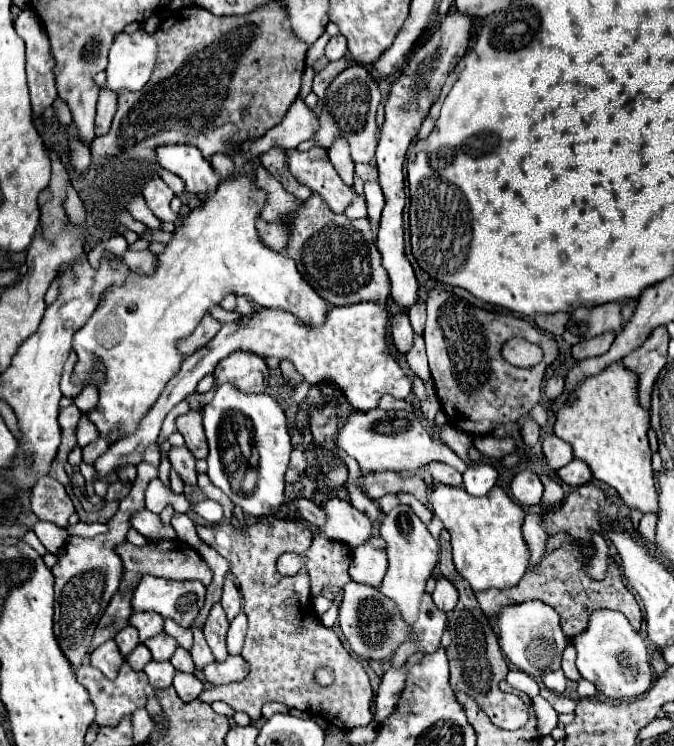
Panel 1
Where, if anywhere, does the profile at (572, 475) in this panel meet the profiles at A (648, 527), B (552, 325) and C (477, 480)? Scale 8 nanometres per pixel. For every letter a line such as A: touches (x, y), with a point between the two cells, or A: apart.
A: apart
B: apart
C: apart

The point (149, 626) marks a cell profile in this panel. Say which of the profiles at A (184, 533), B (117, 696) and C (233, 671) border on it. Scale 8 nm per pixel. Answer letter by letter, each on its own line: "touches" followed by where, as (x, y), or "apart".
A: apart
B: apart
C: apart

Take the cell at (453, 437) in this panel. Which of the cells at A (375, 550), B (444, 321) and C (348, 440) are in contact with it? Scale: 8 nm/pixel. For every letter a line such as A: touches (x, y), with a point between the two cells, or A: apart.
A: apart
B: touches (459, 429)
C: touches (456, 454)

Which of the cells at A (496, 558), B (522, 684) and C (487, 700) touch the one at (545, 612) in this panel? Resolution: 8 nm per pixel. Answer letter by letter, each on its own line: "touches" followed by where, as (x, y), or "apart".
A: apart
B: touches (528, 675)
C: touches (501, 649)

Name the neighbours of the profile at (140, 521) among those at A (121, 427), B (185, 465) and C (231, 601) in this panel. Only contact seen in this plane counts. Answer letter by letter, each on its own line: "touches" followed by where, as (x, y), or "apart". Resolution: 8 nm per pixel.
A: apart
B: apart
C: apart

